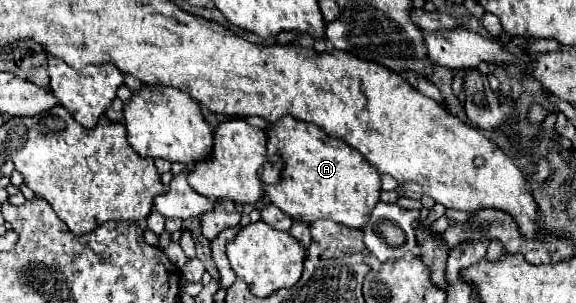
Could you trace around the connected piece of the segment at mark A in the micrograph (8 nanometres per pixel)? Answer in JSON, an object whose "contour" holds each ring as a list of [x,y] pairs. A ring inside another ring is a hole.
{"contour":[[[282,117],[268,131],[268,151],[282,153],[284,173],[276,185],[266,185],[272,203],[294,221],[314,223],[316,219],[332,219],[352,229],[364,229],[374,205],[380,201],[378,171],[342,139],[326,135],[314,123]]]}

